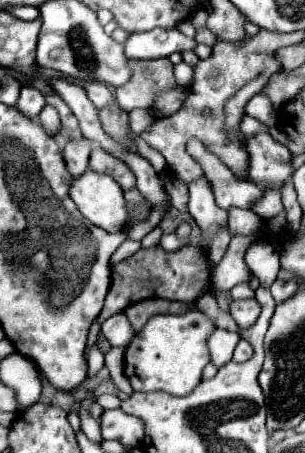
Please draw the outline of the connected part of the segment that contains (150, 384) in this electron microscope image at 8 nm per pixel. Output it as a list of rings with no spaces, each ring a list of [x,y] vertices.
[[[196,308],[182,316],[152,316],[126,348],[126,376],[132,382],[134,392],[164,390],[174,396],[190,394],[202,380],[204,366],[210,362],[206,338],[212,328],[214,324]]]

